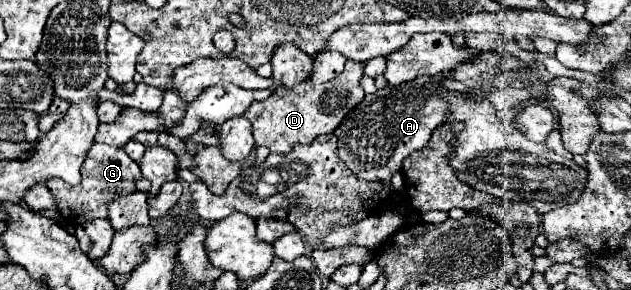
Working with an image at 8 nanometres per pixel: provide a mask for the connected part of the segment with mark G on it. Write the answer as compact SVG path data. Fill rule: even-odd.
M94 144L82 166L82 182L78 186L70 186L58 178L52 178L52 182L46 182L46 186L54 194L62 218L68 224L80 224L92 218L108 218L108 204L120 196L132 194L140 178L142 178L140 166L122 148L114 148L108 144Z

